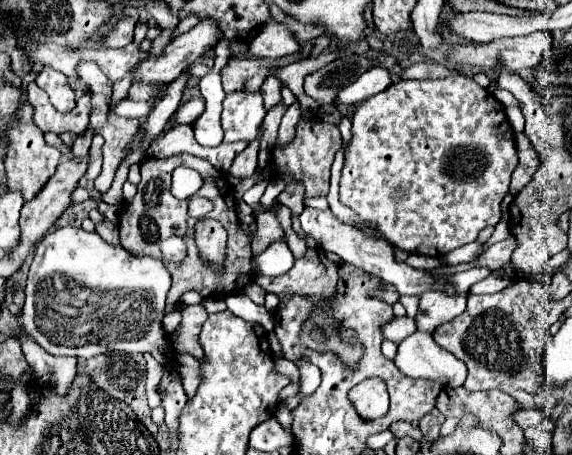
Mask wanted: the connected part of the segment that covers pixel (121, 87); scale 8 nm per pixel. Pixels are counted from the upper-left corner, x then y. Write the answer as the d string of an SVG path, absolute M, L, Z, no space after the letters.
M139 61L134 67L132 67L125 74L125 76L122 80L115 82L113 84L112 97L111 97L112 104L116 105L126 97L128 89L132 85L133 72L141 63L142 63L142 61Z

